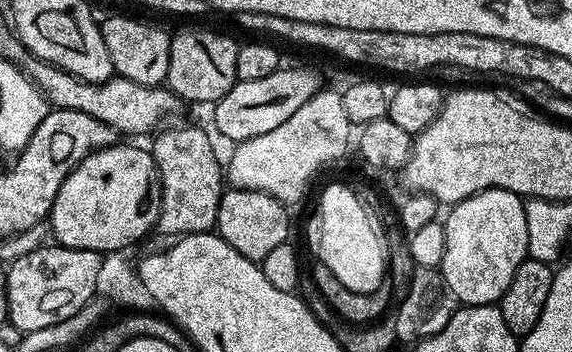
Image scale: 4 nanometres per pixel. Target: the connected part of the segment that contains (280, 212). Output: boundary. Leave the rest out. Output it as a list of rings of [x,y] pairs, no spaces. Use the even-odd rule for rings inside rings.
[[[226,188],[219,199],[219,215],[215,232],[228,245],[235,247],[239,255],[249,261],[260,263],[267,259],[269,252],[279,243],[289,241],[290,210],[281,204],[279,199],[267,195],[263,191],[247,191],[246,189]]]

